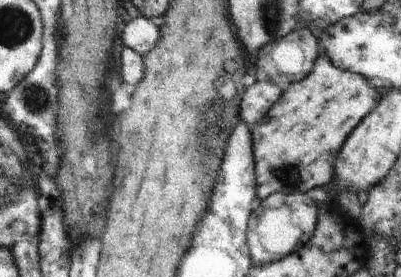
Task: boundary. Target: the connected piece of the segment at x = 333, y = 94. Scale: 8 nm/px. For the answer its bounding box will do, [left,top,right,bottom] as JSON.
[250,29,383,201]

